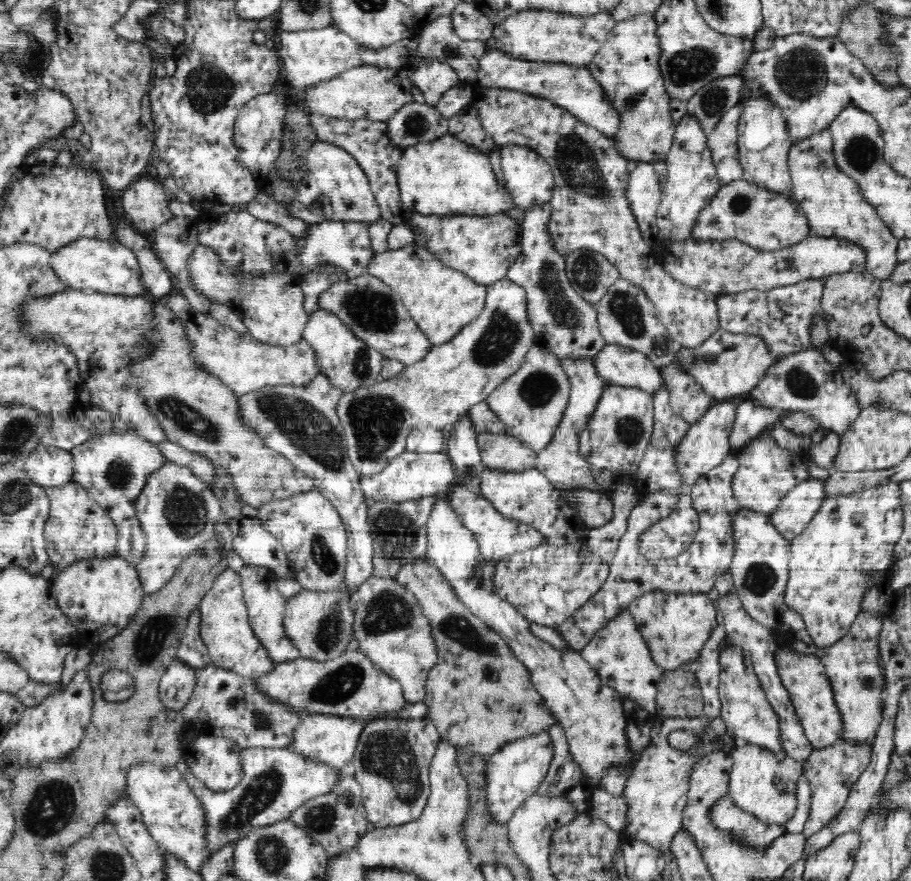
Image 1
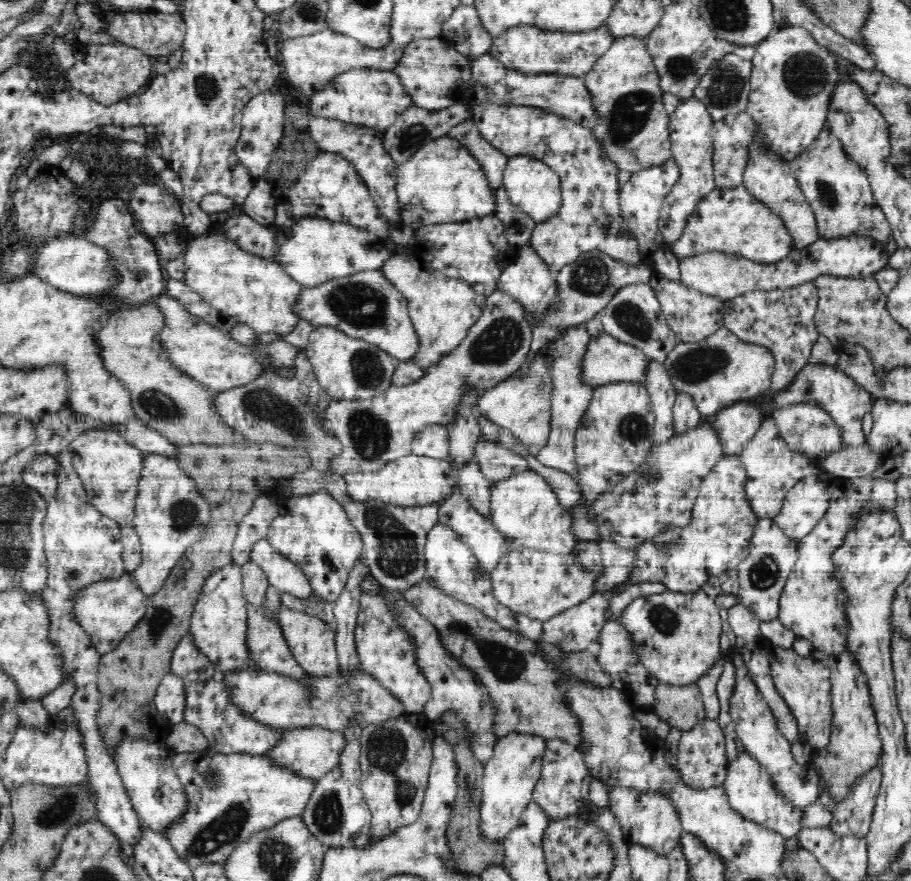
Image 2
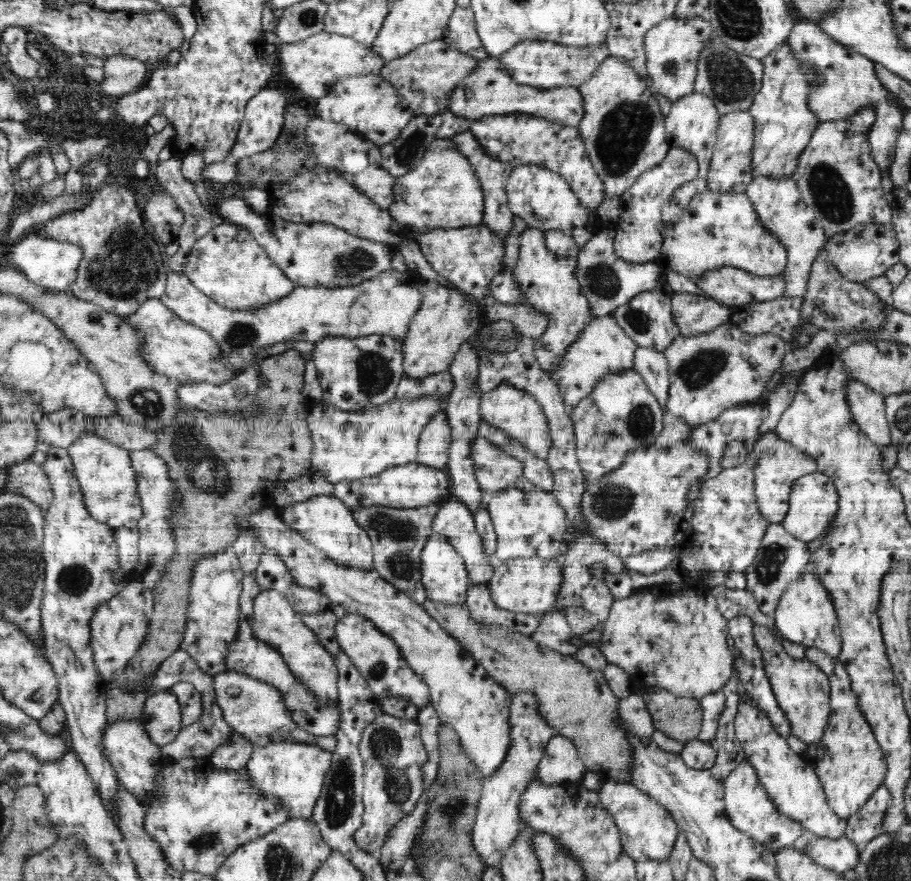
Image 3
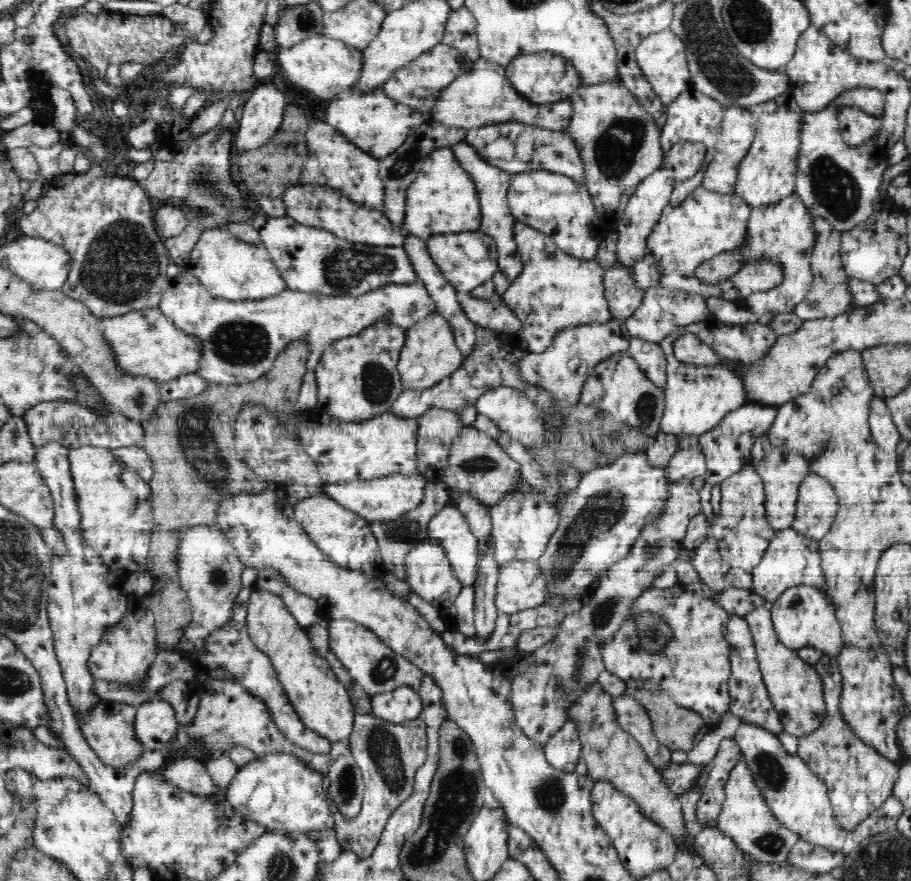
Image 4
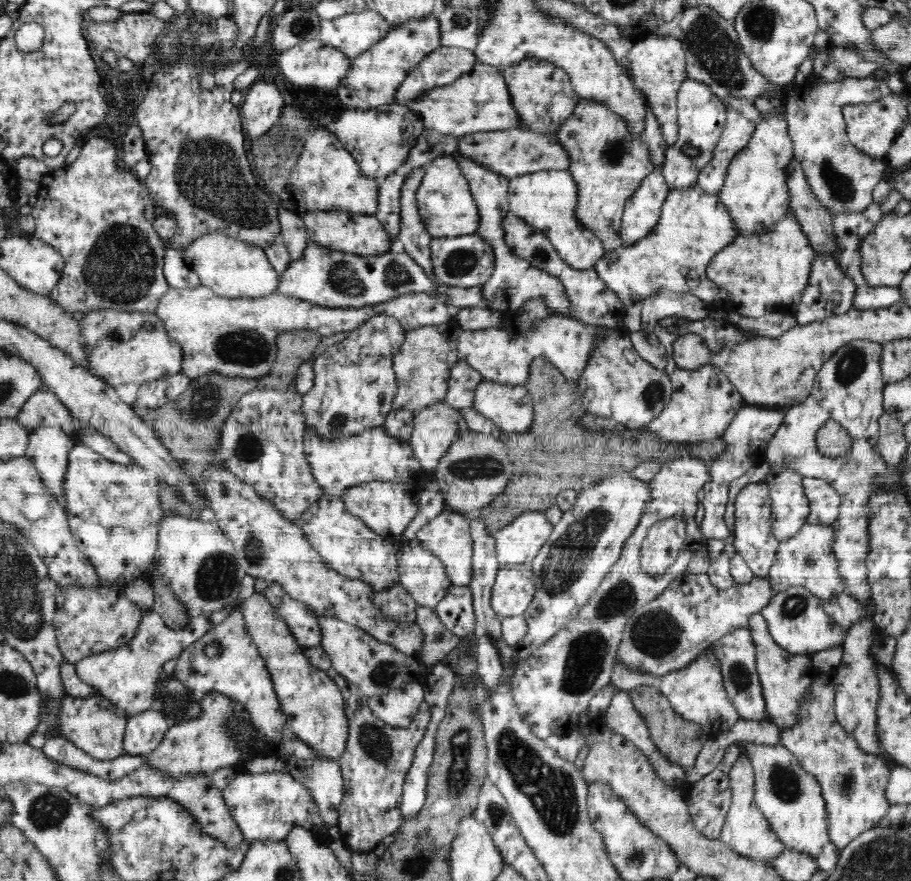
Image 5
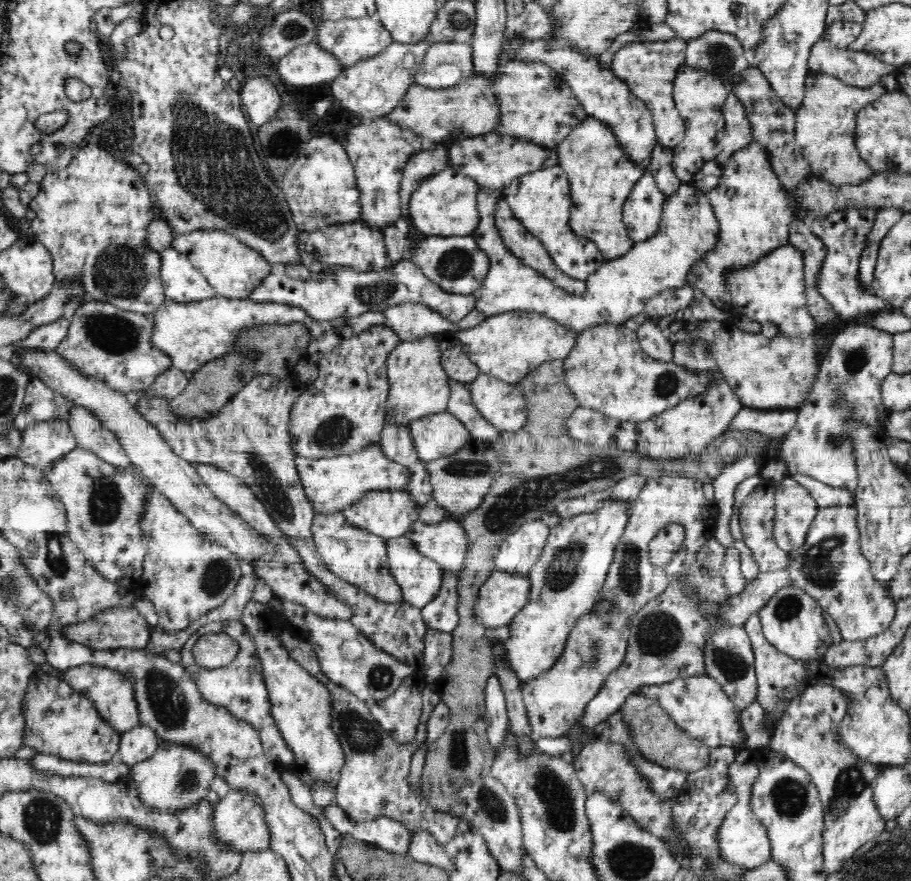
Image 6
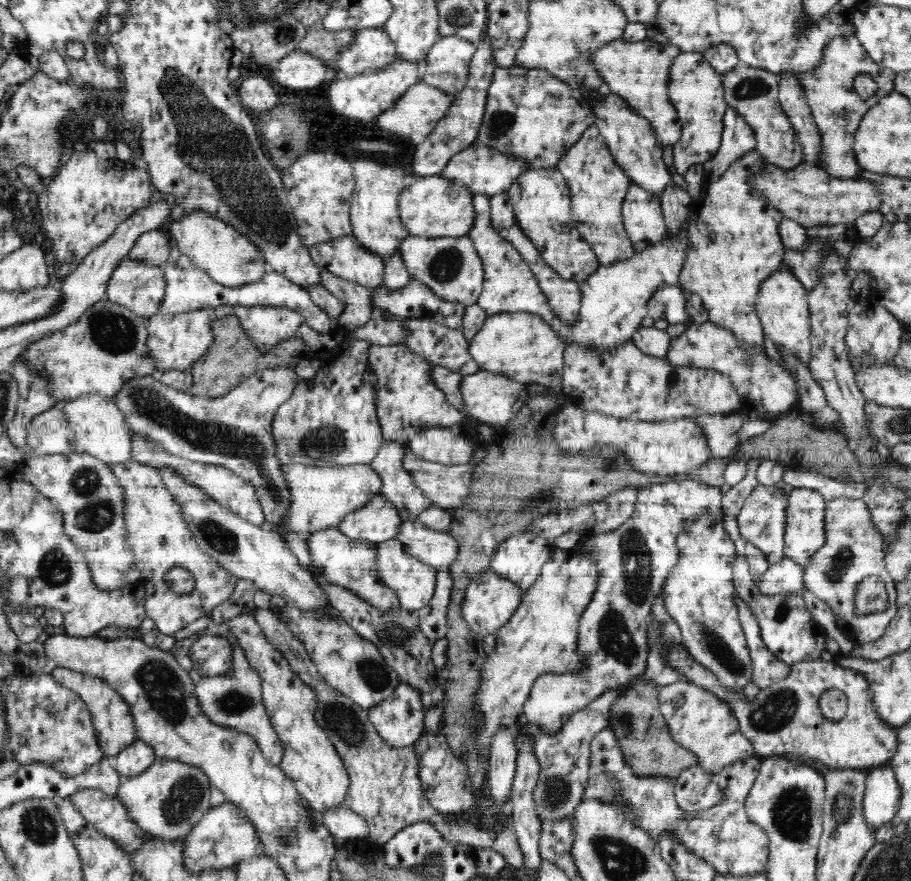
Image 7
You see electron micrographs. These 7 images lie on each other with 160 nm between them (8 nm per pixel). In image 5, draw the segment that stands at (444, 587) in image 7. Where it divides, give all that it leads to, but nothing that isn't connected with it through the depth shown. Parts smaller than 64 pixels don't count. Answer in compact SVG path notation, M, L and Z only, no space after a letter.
M451 584L446 596L434 608L435 613L448 630L460 639L466 639L476 632L476 615L474 615L473 596L469 587Z

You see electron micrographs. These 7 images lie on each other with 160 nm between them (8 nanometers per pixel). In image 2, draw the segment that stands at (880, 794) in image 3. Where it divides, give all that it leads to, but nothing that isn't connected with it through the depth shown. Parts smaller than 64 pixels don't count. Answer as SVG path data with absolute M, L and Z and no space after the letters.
M878 765L876 768L870 768L866 774L862 774L858 778L858 782L852 786L851 791L845 799L831 811L833 814L832 820L829 822L828 828L838 835L865 837L868 834L872 813L875 807L876 797L881 786L883 778L882 770Z

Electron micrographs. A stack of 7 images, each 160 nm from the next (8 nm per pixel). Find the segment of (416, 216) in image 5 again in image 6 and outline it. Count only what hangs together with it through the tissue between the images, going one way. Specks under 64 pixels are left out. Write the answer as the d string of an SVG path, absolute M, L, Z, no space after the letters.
M452 134L450 140L441 143L437 142L437 147L429 150L422 150L416 152L407 162L403 171L401 188L400 188L400 205L401 216L408 228L409 234L418 235L418 237L424 236L420 230L417 230L412 223L412 218L408 215L408 209L410 209L409 203L412 194L419 188L418 182L423 182L424 179L428 179L430 176L442 172L446 166L449 165L449 146L462 136L459 134Z

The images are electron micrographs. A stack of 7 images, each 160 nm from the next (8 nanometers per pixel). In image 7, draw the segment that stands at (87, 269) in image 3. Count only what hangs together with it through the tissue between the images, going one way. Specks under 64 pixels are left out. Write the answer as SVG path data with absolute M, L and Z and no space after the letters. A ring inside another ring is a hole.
M90 145L78 148L72 153L70 160L60 166L54 177L42 179L37 189L40 220L43 222L44 236L48 237L47 252L53 262L69 262L79 265L84 257L96 246L106 242L115 234L116 228L123 224L130 215L140 208L148 207L152 192L151 180L148 172L136 168L132 162L122 160L104 160L96 156ZM126 256L112 271L105 291L108 294L109 302L128 308L145 318L149 318L163 311L164 296L166 296L165 288L166 281L163 267L156 267L156 265L144 263L144 261L132 261L130 257Z

